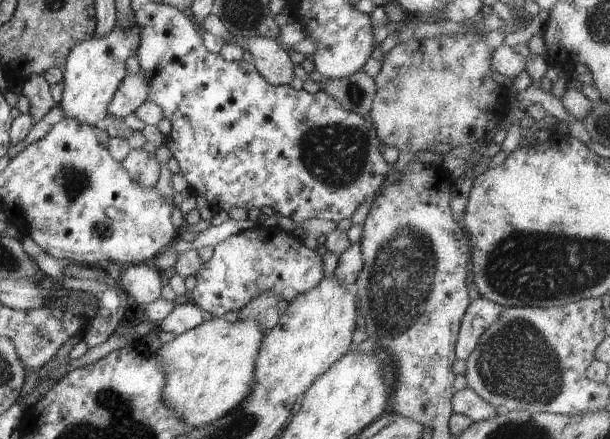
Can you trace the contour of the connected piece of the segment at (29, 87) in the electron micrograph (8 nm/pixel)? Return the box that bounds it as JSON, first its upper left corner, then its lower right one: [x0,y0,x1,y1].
[21,75,58,123]

